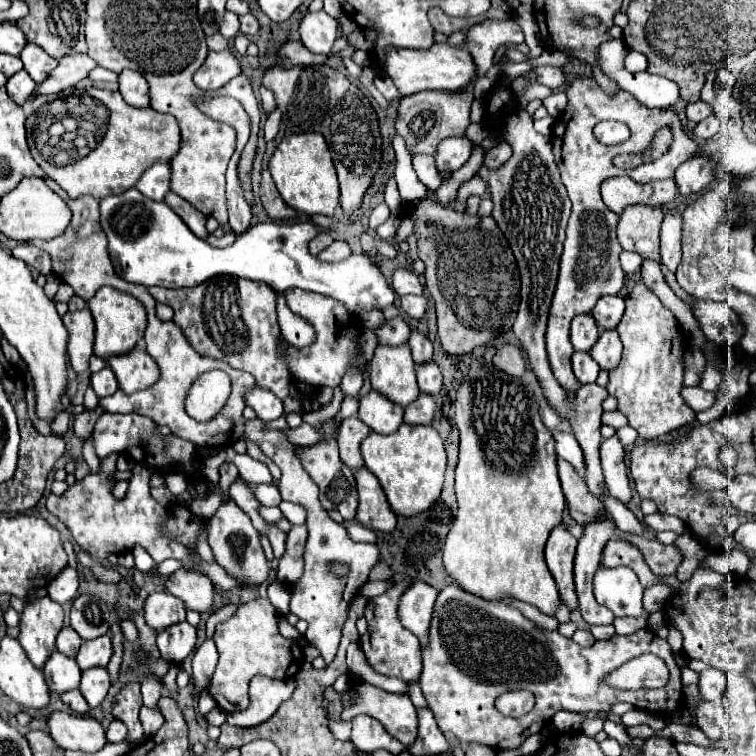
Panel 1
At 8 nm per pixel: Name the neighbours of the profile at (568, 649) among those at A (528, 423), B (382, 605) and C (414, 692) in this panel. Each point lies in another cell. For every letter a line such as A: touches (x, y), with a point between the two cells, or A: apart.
A: touches (478, 596)
B: touches (422, 664)
C: touches (422, 693)

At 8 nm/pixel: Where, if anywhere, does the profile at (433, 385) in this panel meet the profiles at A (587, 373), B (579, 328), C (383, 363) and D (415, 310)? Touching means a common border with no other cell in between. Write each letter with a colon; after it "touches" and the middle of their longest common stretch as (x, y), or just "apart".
A: apart
B: apart
C: touches (416, 381)
D: apart

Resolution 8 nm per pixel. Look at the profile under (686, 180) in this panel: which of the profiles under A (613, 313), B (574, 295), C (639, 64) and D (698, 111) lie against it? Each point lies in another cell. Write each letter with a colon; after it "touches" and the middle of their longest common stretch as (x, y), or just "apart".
A: apart
B: touches (683, 162)
C: apart
D: apart

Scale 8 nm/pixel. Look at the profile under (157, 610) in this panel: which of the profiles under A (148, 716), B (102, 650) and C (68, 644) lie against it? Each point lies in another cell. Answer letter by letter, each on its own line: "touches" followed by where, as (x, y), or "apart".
A: apart
B: apart
C: apart

